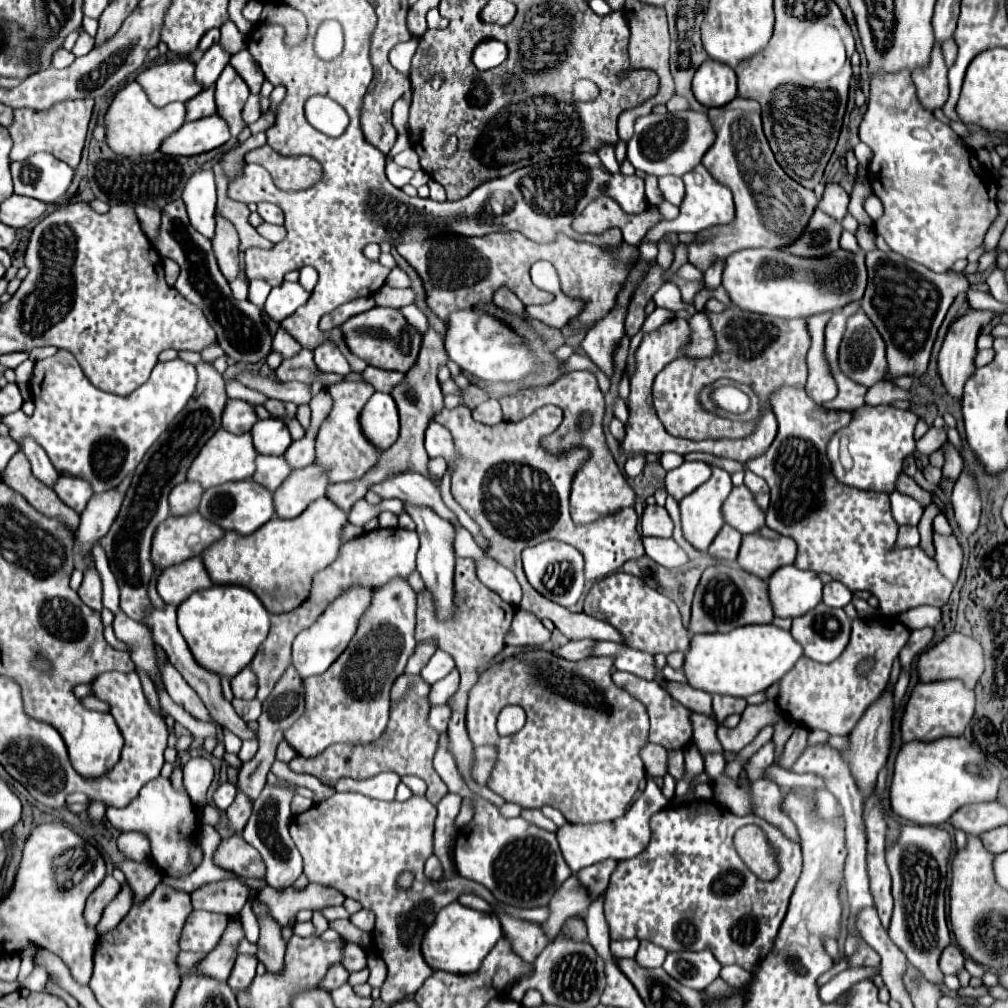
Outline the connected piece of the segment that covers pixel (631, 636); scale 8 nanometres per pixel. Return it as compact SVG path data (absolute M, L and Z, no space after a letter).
M616 572L594 582L584 598L584 614L612 624L624 636L624 646L632 646L634 650L656 655L658 652L686 652L690 648L690 636L682 626L676 604L658 590L646 586L642 578L626 572Z

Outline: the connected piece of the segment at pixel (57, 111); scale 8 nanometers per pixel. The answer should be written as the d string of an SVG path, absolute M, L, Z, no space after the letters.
M86 98L86 100L64 100L44 112L36 112L30 108L14 110L14 124L8 128L14 140L10 160L26 160L36 152L48 152L58 160L66 162L70 168L76 168L82 156L92 108L94 108L94 100Z

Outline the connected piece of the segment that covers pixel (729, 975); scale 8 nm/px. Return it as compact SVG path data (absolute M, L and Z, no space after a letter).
M724 966L720 972L720 978L724 978L730 986L736 986L744 992L744 986L752 980L752 974L746 970L740 970L738 966Z

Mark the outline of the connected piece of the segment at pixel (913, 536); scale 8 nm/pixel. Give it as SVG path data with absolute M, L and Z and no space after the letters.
M900 526L896 546L900 546L900 548L918 546L918 542L920 542L920 534L918 534L918 528L916 526Z

